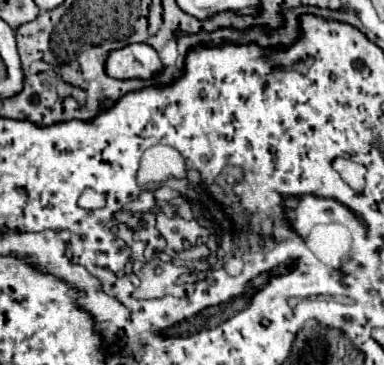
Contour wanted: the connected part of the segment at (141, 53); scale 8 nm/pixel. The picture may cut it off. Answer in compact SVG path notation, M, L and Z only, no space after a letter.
M134 43L112 51L106 73L114 79L152 79L164 69L160 55L146 43Z

